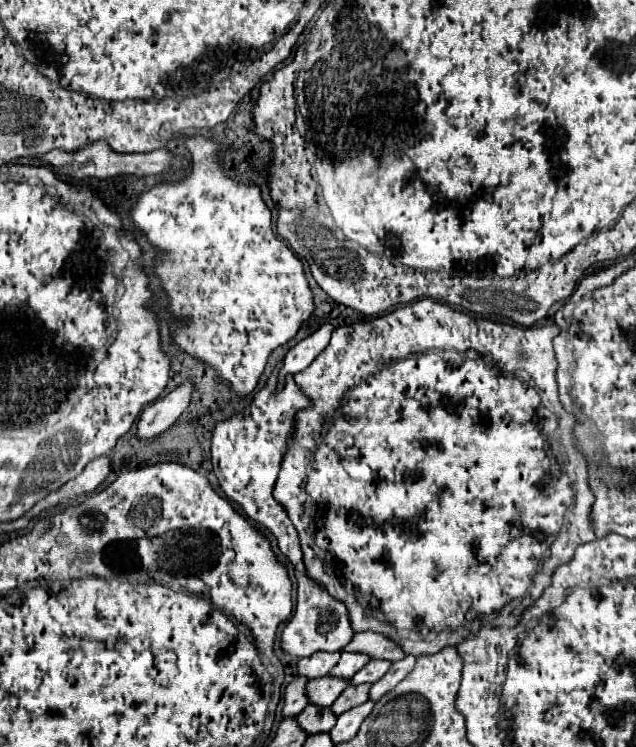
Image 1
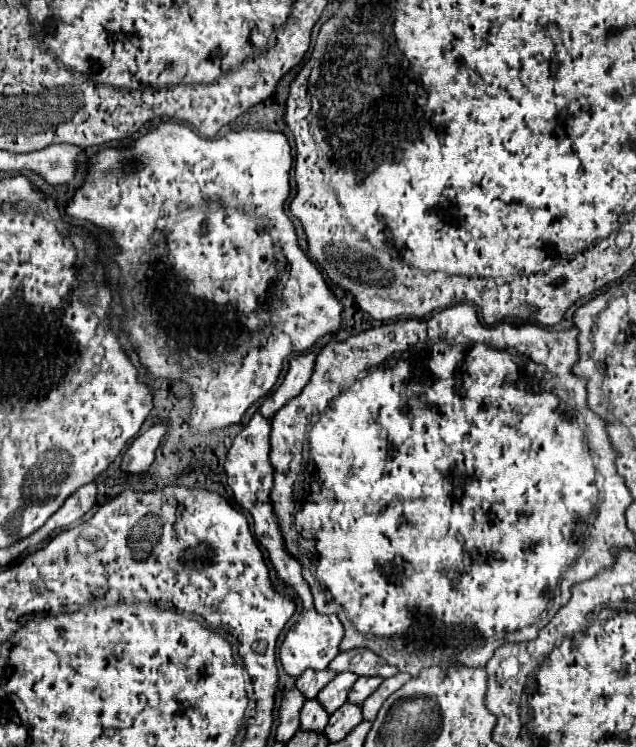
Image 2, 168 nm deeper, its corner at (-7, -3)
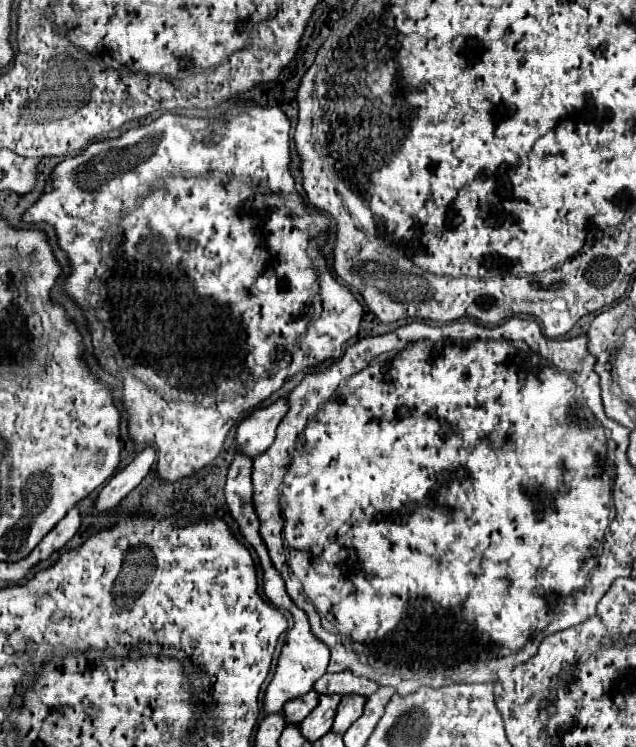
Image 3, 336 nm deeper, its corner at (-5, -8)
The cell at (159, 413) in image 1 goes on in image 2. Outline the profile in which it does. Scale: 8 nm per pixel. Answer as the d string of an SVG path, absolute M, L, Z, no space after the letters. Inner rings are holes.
M156 422L146 432L142 432L132 442L132 446L126 450L124 460L122 460L122 468L132 474L144 472L152 464L154 452L160 446L166 432L168 432L168 422Z

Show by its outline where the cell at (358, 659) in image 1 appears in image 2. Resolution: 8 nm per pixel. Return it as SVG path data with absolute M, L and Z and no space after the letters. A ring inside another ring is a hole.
M340 672L340 674L336 674L336 678L330 684L324 686L324 690L320 690L320 694L316 698L332 714L334 710L338 710L346 702L348 692L350 692L350 688L354 686L356 680L358 680L356 674L352 674L352 672Z

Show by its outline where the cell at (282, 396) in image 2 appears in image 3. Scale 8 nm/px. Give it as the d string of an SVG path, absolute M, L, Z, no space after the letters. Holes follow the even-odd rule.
M280 399L270 407L258 409L252 415L248 415L238 425L236 451L250 459L264 453L274 441L274 433L282 419L282 413L286 413L286 399Z

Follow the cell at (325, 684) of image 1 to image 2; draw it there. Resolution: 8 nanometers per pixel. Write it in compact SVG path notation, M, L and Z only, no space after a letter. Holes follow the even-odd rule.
M312 698L312 700L306 700L304 708L302 708L302 716L300 716L300 722L304 730L324 730L324 726L328 724L328 718L330 714L324 710L324 706Z

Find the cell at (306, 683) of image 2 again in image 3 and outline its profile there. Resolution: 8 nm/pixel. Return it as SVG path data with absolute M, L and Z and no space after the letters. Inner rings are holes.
M312 691L302 695L302 699L294 699L294 701L286 703L286 707L282 709L284 723L286 725L300 725L316 705L318 705L318 695L314 695Z

